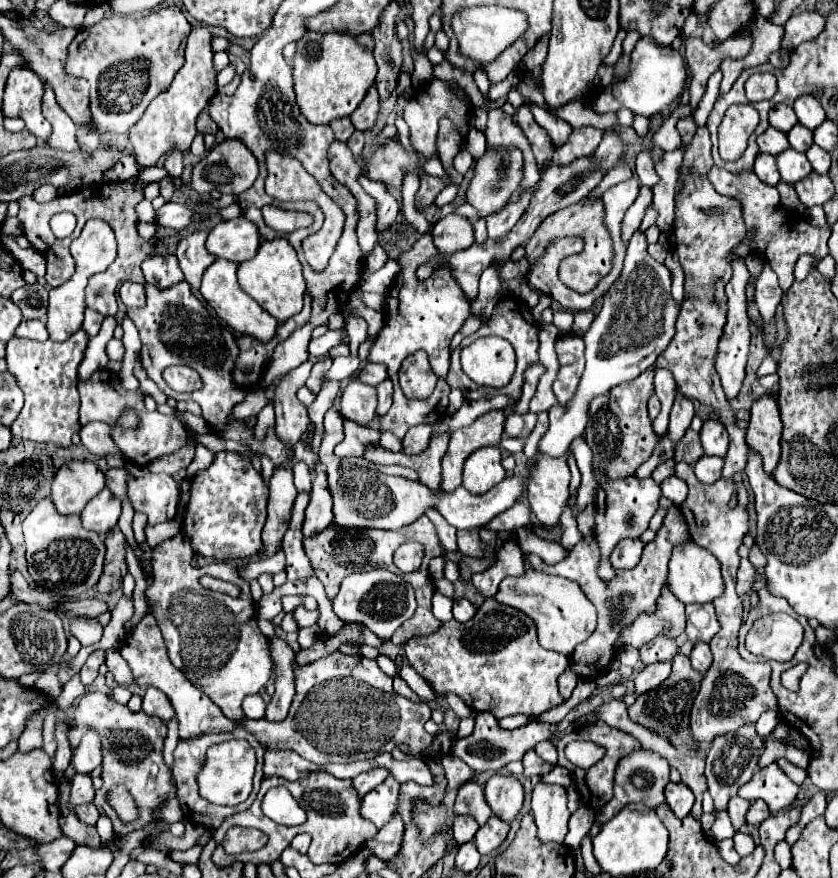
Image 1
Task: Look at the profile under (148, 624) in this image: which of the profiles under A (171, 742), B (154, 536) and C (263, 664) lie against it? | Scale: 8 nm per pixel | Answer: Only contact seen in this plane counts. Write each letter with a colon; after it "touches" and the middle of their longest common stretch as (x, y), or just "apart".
A: touches (178, 727)
B: apart
C: touches (184, 673)

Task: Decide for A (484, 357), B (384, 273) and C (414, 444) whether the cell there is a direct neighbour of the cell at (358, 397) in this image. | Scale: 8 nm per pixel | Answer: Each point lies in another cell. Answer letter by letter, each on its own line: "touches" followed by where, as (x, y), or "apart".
A: apart
B: apart
C: apart

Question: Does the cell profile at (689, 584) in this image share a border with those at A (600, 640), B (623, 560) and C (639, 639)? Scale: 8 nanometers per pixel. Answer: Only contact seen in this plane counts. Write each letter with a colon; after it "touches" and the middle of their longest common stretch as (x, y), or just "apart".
A: touches (670, 559)
B: apart
C: touches (674, 595)

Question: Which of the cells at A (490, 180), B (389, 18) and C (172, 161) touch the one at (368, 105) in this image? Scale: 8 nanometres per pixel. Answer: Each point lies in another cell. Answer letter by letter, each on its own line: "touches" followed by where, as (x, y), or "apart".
A: apart
B: touches (377, 91)
C: apart

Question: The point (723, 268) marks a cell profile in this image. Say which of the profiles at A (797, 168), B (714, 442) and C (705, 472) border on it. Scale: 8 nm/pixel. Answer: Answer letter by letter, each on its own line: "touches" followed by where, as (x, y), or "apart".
A: apart
B: touches (727, 435)
C: touches (722, 467)

